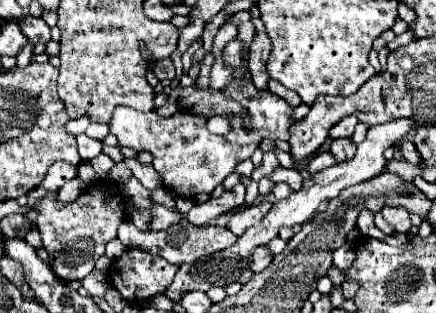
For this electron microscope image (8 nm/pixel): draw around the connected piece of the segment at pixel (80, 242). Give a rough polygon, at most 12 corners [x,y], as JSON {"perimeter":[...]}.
{"perimeter":[[119,184],[73,202],[47,192],[37,212],[55,276],[83,280],[127,220]]}

